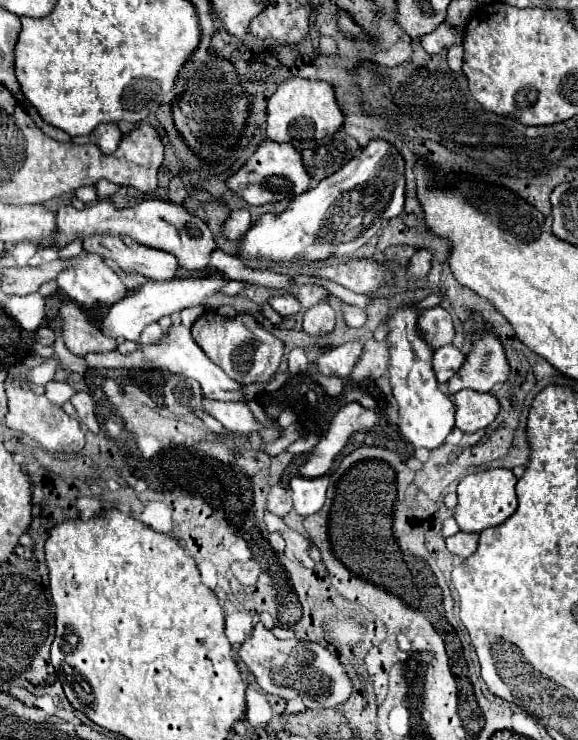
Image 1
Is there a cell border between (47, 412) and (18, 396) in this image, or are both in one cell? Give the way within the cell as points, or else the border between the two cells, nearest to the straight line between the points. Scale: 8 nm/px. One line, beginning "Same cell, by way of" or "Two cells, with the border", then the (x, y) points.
Same cell, by way of (30, 406)

